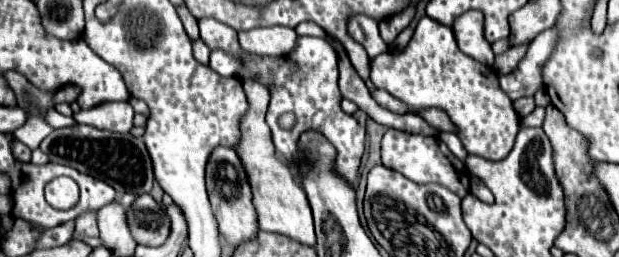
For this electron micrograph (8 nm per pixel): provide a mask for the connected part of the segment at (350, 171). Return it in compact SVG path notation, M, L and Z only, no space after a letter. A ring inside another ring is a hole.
M201 18L199 20L201 40L211 50L225 50L241 60L241 80L257 80L271 92L271 102L267 110L267 124L273 134L273 144L277 154L281 154L289 162L297 162L299 154L299 136L307 130L315 130L323 134L335 148L337 156L333 162L333 170L349 182L349 186L357 188L359 184L359 164L365 150L365 128L357 124L357 120L341 110L341 92L337 86L337 54L329 40L323 38L311 38L311 36L299 36L295 48L289 54L283 56L259 56L243 50L237 42L237 32L231 26L225 26L223 22L217 22L213 18ZM283 112L293 112L297 118L297 124L291 130L285 130L277 124L277 118Z

